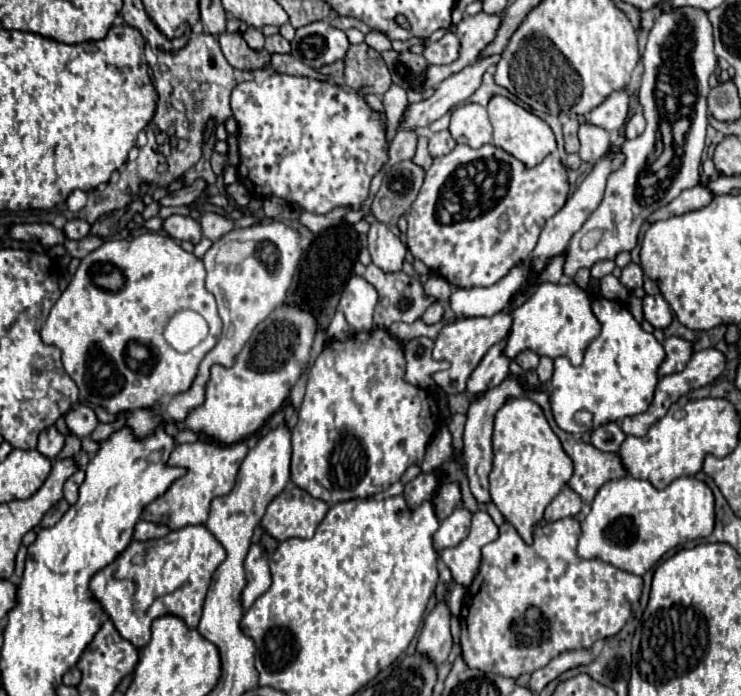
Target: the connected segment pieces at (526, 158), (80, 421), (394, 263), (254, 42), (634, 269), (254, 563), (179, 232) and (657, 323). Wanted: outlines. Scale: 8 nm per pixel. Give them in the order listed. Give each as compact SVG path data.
M493 96L487 104L489 110L489 120L493 126L493 144L521 160L525 166L535 166L539 164L549 152L555 152L555 136L553 130L545 120L535 116L533 112L525 110L523 106L515 104L513 100L505 96Z
M77 406L75 410L71 410L67 416L65 416L65 424L69 428L71 434L75 434L77 438L87 438L91 436L93 428L97 426L97 416L91 408L87 406Z
M375 222L369 230L369 254L383 272L401 272L407 248L385 224Z
M249 26L245 32L243 32L243 38L247 40L247 44L253 48L253 50L257 50L257 48L263 48L263 32L259 30L259 28L253 28L253 26Z
M627 264L627 266L623 268L623 274L621 274L619 282L621 282L629 292L633 292L635 288L641 288L641 286L643 286L643 270L641 270L641 266L637 266L637 264Z
M251 544L249 554L245 558L245 572L247 572L247 588L243 590L243 608L247 610L265 588L271 584L269 576L269 558L261 544Z
M179 214L167 216L163 220L163 230L175 240L189 240L193 244L197 244L201 240L199 222L193 218L187 218L187 216L179 216Z
M661 294L643 298L643 316L653 328L667 328L671 324L671 320L673 320L671 308L663 300Z

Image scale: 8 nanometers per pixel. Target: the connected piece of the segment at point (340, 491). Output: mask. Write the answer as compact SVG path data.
M385 328L357 332L349 340L329 342L307 374L307 390L299 420L291 432L291 480L307 488L311 480L329 492L329 502L367 498L399 482L411 464L421 464L425 448L437 430L439 414L429 392L405 382L403 346Z

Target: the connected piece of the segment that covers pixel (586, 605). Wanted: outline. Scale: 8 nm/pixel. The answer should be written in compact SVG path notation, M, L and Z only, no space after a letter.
M563 518L535 528L533 544L527 544L509 522L499 526L499 538L481 550L481 568L467 588L469 602L463 606L459 616L461 652L469 668L517 678L543 668L563 652L589 648L595 640L611 638L621 632L631 616L633 604L641 598L643 578L601 560L579 558L575 552L579 534L581 528L575 518Z

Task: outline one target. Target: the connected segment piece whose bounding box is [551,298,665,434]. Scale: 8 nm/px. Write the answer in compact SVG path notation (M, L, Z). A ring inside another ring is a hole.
M601 298L601 300L595 300L595 302L593 302L593 314L599 318L601 334L599 334L595 340L591 340L589 346L585 348L585 354L583 354L583 362L581 362L581 366L573 366L573 364L569 362L567 356L559 356L559 358L555 358L555 370L553 370L553 378L551 378L551 408L553 408L555 422L559 424L559 428L563 428L565 432L571 432L571 434L575 434L575 432L581 434L581 432L585 432L585 430L591 430L591 428L597 428L597 426L601 426L601 424L607 424L607 422L611 422L611 420L617 420L617 418L613 418L613 416L619 416L619 420L621 420L621 418L625 418L625 416L635 416L635 414L645 412L645 408L649 408L649 404L651 404L651 400L653 400L653 388L657 386L657 368L659 368L661 360L665 358L665 350L661 348L661 344L655 340L653 334L647 334L647 332L639 326L639 322L633 318L633 314L627 310L625 304ZM579 410L589 410L589 412L593 414L593 426L591 426L591 428L581 426L581 424L575 422L575 412L579 412Z

